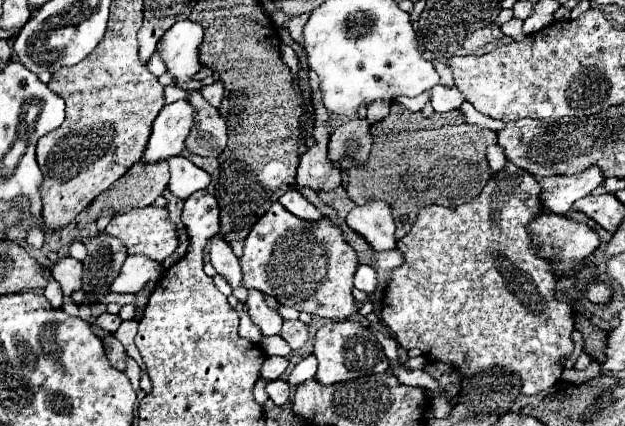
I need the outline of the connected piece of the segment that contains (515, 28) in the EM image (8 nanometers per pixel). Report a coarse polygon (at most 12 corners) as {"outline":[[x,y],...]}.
{"outline":[[511,18],[501,26],[505,36],[523,38],[523,20]]}

